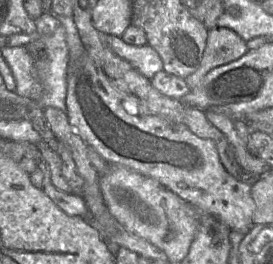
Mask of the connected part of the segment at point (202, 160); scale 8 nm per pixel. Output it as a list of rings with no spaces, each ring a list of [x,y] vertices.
[[[85,53],[80,56],[78,59],[69,61],[68,71],[67,71],[67,96],[66,96],[66,114],[68,120],[72,127],[76,130],[76,132],[81,136],[81,138],[90,145],[106,162],[110,165],[120,165],[125,166],[129,169],[132,169],[140,174],[148,176],[157,180],[164,187],[171,190],[175,194],[177,194],[180,198],[186,200],[191,205],[193,205],[197,210],[202,210],[206,213],[209,213],[216,218],[218,218],[221,222],[226,224],[231,231],[237,231],[243,234],[246,234],[253,224],[253,214],[255,212],[255,203],[251,196],[251,187],[250,185],[240,182],[236,180],[233,176],[231,176],[224,166],[222,165],[219,155],[216,149],[214,142],[210,139],[203,139],[196,135],[194,135],[190,129],[185,124],[175,124],[169,122],[165,118],[151,112],[147,106],[138,98],[130,93],[126,93],[122,89],[120,89],[114,82],[109,79],[105,73],[100,70],[92,58]]]

